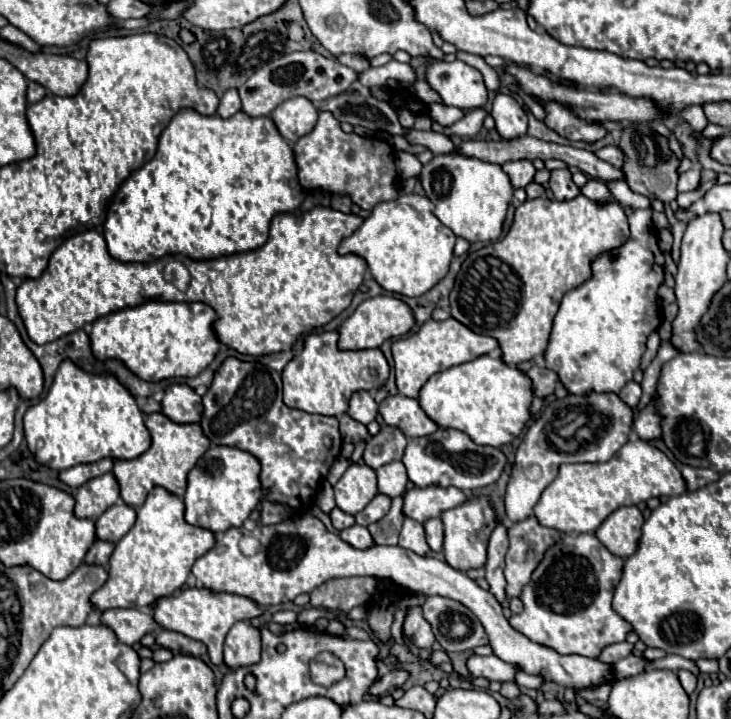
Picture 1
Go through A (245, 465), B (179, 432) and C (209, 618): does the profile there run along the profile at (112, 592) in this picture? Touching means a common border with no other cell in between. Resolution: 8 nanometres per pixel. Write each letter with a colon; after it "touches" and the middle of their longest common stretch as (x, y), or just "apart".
A: touches (194, 524)
B: touches (161, 486)
C: touches (162, 596)

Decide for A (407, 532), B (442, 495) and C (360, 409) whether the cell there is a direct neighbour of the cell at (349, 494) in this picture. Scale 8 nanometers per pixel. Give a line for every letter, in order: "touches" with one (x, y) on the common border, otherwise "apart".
A: apart
B: apart
C: apart

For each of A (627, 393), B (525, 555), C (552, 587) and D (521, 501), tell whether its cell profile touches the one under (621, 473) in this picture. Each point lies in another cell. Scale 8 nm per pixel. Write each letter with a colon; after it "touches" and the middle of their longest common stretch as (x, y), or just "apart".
A: apart
B: touches (545, 526)
C: touches (577, 533)
D: touches (573, 463)

